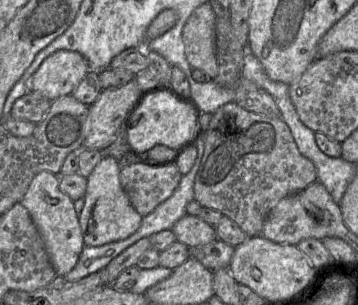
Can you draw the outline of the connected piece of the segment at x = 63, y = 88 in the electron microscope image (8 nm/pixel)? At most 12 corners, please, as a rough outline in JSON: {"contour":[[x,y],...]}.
{"contour":[[58,50],[29,90],[52,102],[71,95],[89,71],[80,53]]}

